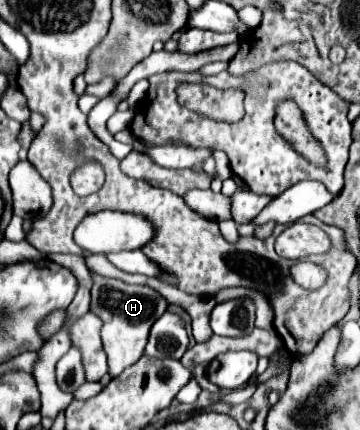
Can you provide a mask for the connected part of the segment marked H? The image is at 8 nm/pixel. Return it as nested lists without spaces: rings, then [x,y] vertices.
[[[94,276],[90,312],[100,316],[100,320],[104,322],[102,342],[108,354],[108,366],[110,366],[108,374],[112,378],[116,378],[118,374],[122,374],[122,370],[140,360],[148,340],[148,330],[152,328],[152,322],[156,322],[156,318],[160,318],[160,314],[166,312],[166,308],[168,302],[164,300],[164,296],[160,296],[150,286],[136,286],[136,284],[126,284],[118,278]]]

